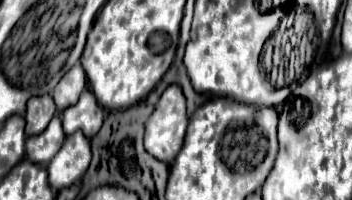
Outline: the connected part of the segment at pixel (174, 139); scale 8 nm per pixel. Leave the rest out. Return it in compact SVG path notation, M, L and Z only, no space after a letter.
M171 84L145 122L145 150L157 160L171 164L183 146L185 128L185 96L177 84Z

